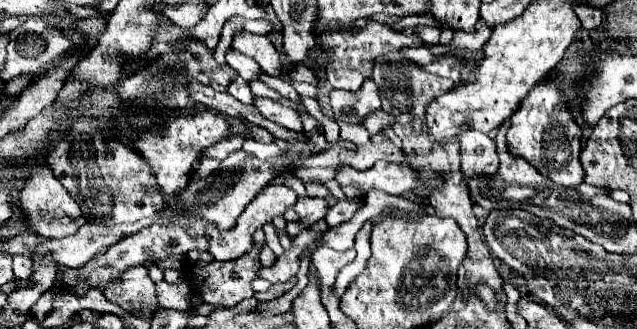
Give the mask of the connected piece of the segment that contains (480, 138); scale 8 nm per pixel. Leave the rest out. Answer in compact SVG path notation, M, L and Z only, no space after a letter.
M465 125L465 129L461 129L459 143L461 143L461 169L465 179L473 175L491 175L497 171L499 157L495 141L489 135L477 133L475 129L469 129L469 125Z

